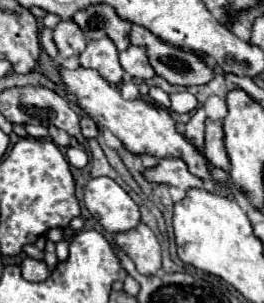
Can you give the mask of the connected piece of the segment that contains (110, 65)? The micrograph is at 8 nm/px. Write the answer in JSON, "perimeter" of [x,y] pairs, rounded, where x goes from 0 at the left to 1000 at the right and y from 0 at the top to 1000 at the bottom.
{"perimeter":[[[413,122],[337,135],[322,168],[307,175],[299,201],[314,221],[367,228],[375,248],[420,281],[443,281],[466,261],[466,221],[451,215],[443,155],[428,149],[428,135]]]}

